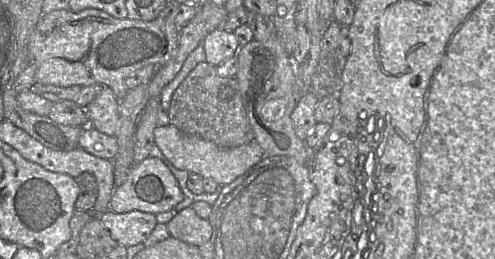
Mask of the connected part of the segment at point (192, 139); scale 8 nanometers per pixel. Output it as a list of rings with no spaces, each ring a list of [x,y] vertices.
[[[172,124],[157,126],[154,129],[154,141],[174,167],[197,173],[203,178],[212,178],[220,186],[233,182],[264,157],[264,151],[255,140],[238,147],[222,148],[211,141],[186,134]]]

